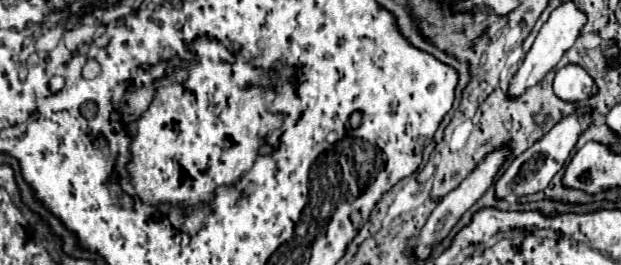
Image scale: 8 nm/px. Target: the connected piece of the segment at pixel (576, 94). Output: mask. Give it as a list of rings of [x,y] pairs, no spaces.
[[[566,65],[556,73],[554,93],[566,103],[578,103],[598,93],[594,79],[578,65]]]

